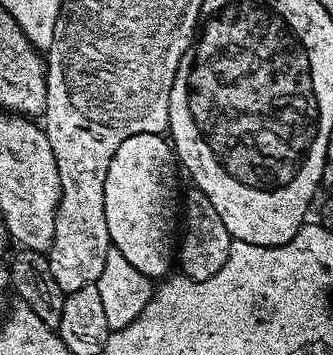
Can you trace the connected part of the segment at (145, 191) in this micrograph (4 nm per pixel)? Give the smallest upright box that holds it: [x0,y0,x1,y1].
[104,133,180,279]

